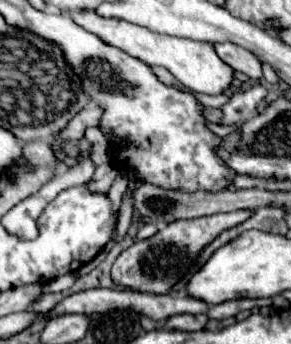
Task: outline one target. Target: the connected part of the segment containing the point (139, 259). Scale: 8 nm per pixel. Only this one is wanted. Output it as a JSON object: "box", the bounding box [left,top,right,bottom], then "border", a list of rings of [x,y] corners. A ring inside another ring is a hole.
{"box":[111,210,253,294],"border":[[[237,210],[229,214],[213,214],[213,216],[203,216],[195,220],[175,220],[167,224],[165,228],[161,228],[155,236],[147,240],[137,240],[127,250],[123,250],[119,258],[113,262],[111,280],[119,286],[125,286],[143,294],[171,294],[173,286],[181,278],[193,274],[197,256],[221,232],[245,222],[247,218],[251,218],[251,214],[253,214],[251,210]]]}

